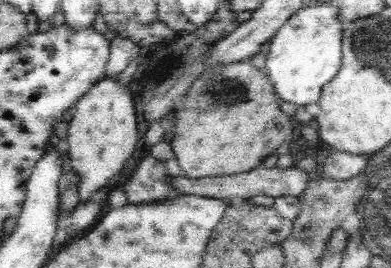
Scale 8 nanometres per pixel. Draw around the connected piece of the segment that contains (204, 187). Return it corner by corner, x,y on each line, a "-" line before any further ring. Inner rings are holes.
260,165
256,169
231,176
216,176
200,179
192,179
188,176
174,176
170,179
170,184
172,184
180,194
224,200
227,197
243,197
248,199
254,197
254,195
269,195
274,198
299,196
307,188
306,184
309,181
308,173
296,167
281,169
277,166
265,167

